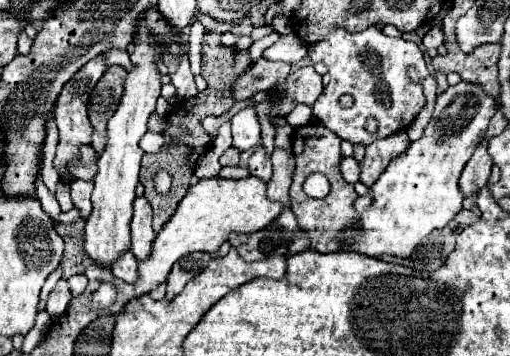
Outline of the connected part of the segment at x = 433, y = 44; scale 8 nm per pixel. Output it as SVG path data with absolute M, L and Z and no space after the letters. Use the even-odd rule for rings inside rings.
M432 27L432 29L426 33L422 45L424 45L424 49L438 49L438 47L442 45L442 41L444 41L442 29L440 29L440 27Z

